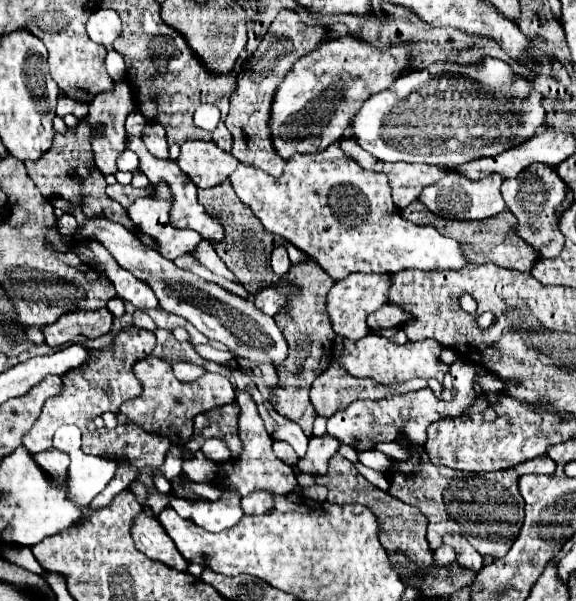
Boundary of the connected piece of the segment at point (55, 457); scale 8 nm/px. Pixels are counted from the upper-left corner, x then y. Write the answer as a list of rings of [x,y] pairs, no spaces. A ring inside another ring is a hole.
[[[48,449],[48,451],[42,451],[38,455],[34,455],[34,461],[50,475],[50,477],[56,477],[58,481],[66,477],[66,469],[68,469],[68,455],[58,451],[58,449]]]

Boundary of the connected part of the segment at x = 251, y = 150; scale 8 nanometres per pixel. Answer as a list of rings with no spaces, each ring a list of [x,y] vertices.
[[[284,9],[276,15],[272,21],[268,35],[260,43],[260,47],[254,51],[252,59],[246,63],[242,79],[238,79],[238,89],[230,97],[230,111],[226,117],[226,127],[230,129],[234,137],[232,155],[242,163],[254,163],[262,171],[266,171],[272,177],[280,177],[284,171],[286,161],[276,153],[272,145],[272,135],[268,133],[268,117],[272,115],[272,97],[276,93],[276,85],[284,81],[284,73],[292,69],[292,65],[312,53],[312,49],[318,49],[324,43],[326,29],[322,25],[306,25],[300,21],[296,11]]]

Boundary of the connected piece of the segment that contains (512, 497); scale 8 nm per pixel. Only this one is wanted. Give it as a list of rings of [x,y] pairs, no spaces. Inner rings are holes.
[[[398,435],[394,441],[400,447],[410,449],[410,457],[406,461],[392,459],[392,467],[396,469],[388,473],[388,481],[390,481],[388,493],[408,505],[418,507],[428,517],[430,525],[428,525],[426,537],[428,537],[430,547],[438,549],[442,545],[442,535],[448,531],[454,531],[454,533],[464,535],[483,558],[493,557],[494,560],[506,555],[514,542],[513,539],[518,537],[522,529],[524,501],[518,491],[518,479],[526,473],[546,473],[548,469],[546,463],[552,463],[552,473],[556,467],[548,455],[542,455],[538,459],[520,463],[508,471],[464,473],[464,471],[448,469],[444,465],[434,465],[426,457],[422,445],[410,443],[404,435]],[[444,501],[448,501],[448,511],[446,511]]]

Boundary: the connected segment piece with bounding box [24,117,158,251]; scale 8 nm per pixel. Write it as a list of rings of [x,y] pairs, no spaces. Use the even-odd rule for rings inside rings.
[[[82,117],[78,121],[76,129],[68,129],[66,133],[54,135],[52,149],[48,149],[48,153],[44,153],[44,157],[40,157],[40,161],[24,161],[28,177],[36,183],[36,187],[40,189],[44,199],[58,197],[58,199],[72,203],[72,207],[74,207],[72,215],[76,217],[78,225],[84,225],[84,221],[88,217],[112,217],[112,221],[120,221],[120,225],[124,225],[126,229],[132,229],[132,233],[136,233],[136,237],[140,237],[140,241],[146,247],[158,251],[156,241],[152,237],[140,233],[136,229],[136,225],[130,221],[126,209],[106,195],[104,175],[98,171],[96,163],[92,161],[92,141],[94,139],[96,137],[92,135],[92,127],[88,125],[88,117]]]

